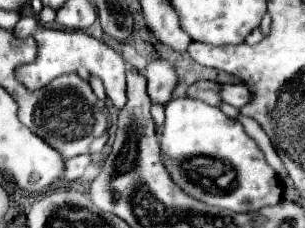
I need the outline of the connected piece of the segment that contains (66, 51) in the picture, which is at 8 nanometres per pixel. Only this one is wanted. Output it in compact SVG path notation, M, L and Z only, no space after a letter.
M29 17L29 35L33 35L39 45L39 57L33 63L17 69L17 79L21 79L21 83L27 89L31 89L31 91L41 89L41 87L49 85L55 77L73 73L79 67L85 67L91 75L97 75L103 81L105 93L117 109L121 109L127 103L127 95L125 95L127 65L121 59L121 55L115 53L113 49L109 49L105 43L89 37L83 31L57 31L57 29L41 27L33 17Z

